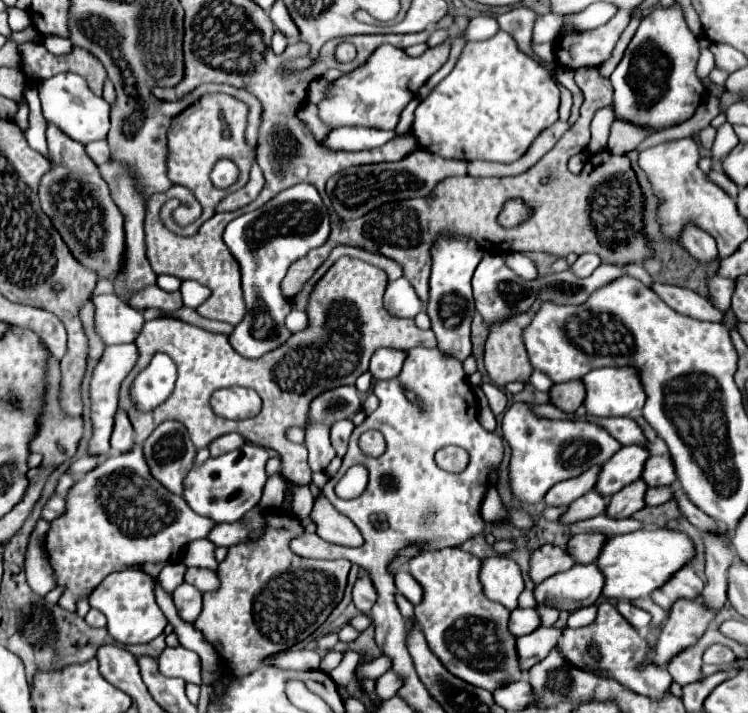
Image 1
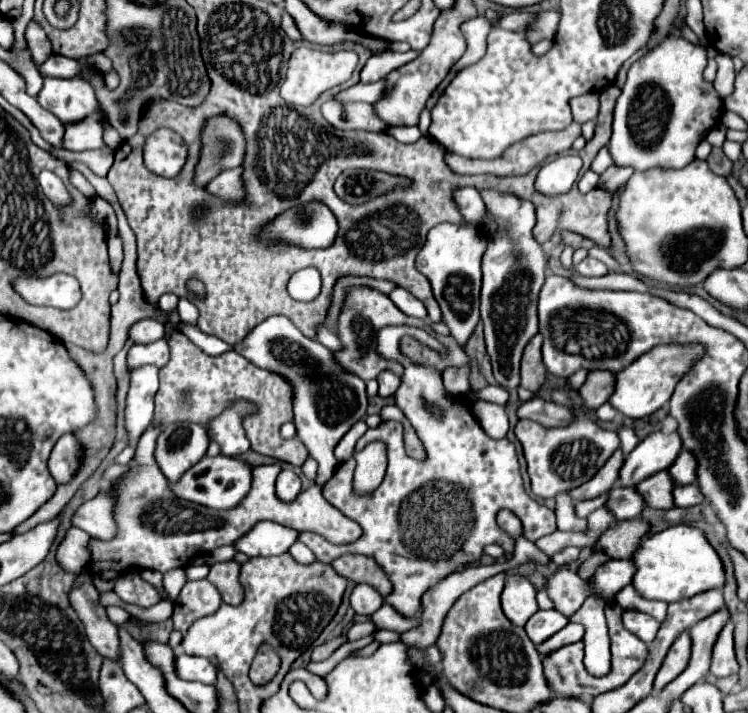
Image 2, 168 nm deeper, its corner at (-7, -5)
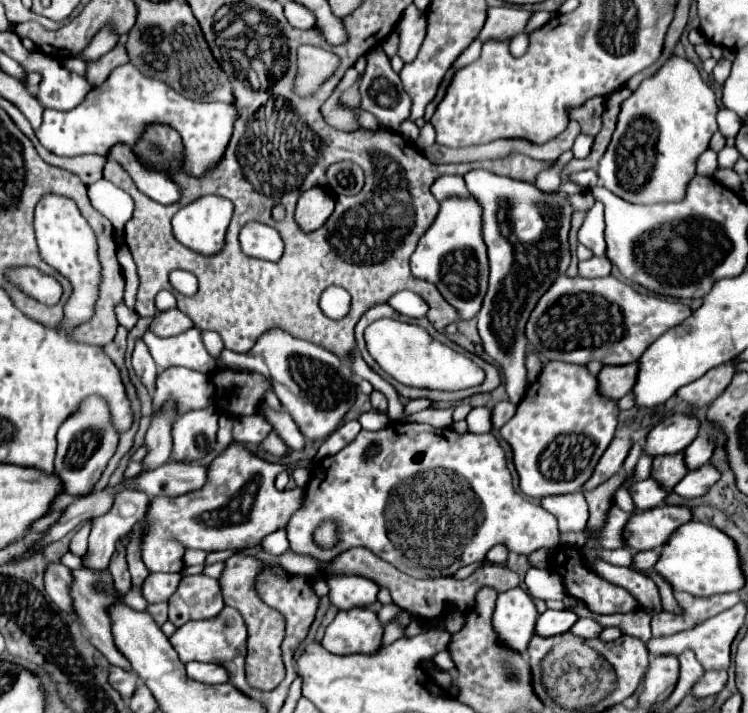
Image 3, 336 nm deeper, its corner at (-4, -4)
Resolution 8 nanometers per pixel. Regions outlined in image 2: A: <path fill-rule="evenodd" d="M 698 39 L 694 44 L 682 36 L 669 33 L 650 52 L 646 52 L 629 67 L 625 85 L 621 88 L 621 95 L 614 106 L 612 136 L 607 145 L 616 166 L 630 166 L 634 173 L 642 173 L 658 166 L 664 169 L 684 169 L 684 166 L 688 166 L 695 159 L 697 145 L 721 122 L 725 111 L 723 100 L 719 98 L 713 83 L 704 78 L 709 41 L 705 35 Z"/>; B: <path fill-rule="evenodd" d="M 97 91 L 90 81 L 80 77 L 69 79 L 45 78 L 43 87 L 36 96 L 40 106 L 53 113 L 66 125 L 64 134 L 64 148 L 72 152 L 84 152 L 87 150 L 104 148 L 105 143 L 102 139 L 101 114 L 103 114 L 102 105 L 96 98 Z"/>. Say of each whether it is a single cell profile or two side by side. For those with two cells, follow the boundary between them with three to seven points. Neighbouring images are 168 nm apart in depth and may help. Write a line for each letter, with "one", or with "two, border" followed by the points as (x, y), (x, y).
A: one
B: two, border (100, 115), (93, 114), (81, 121), (66, 125)

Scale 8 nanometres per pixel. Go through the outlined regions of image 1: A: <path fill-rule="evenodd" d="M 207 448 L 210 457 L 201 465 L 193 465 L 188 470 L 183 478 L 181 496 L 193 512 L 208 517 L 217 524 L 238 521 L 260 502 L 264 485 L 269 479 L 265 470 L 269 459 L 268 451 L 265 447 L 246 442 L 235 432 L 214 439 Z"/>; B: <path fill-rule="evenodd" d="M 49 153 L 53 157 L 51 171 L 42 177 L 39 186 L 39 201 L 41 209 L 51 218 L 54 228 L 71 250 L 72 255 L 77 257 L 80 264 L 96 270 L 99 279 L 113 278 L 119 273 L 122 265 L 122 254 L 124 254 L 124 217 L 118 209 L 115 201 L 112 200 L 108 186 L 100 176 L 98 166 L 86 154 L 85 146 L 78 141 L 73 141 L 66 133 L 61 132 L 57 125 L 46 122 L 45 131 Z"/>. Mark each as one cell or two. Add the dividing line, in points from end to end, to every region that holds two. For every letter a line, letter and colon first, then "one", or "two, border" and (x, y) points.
A: two, border (247, 442), (218, 456), (210, 456)
B: one

